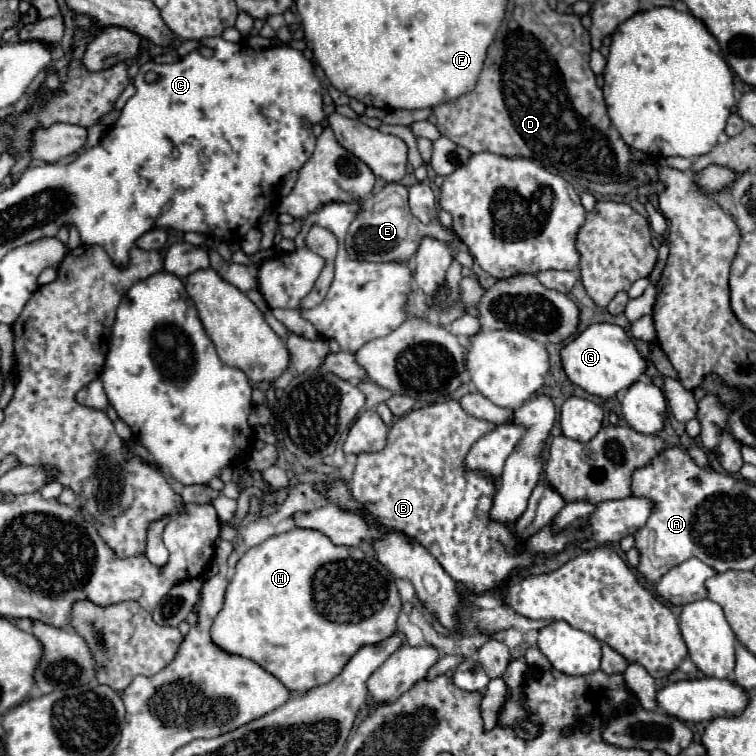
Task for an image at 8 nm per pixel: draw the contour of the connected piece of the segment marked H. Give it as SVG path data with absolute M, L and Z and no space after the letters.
M298 528L298 530L288 530L284 534L272 536L268 540L264 540L262 544L250 548L240 562L236 564L236 572L226 588L226 598L224 598L224 606L218 612L214 624L212 624L212 640L226 652L230 654L238 654L244 658L254 660L256 664L260 664L264 670L268 670L270 674L274 674L286 688L290 688L292 692L304 694L316 686L328 684L334 676L338 676L342 672L342 668L346 666L346 662L362 648L362 646L370 646L370 644L378 644L386 638L390 638L392 634L396 634L398 626L398 614L402 608L402 600L396 588L396 580L394 576L376 560L376 556L372 552L364 552L358 546L336 546L332 544L332 540L328 540L328 536L324 536L322 532L316 530L306 530L306 528Z

